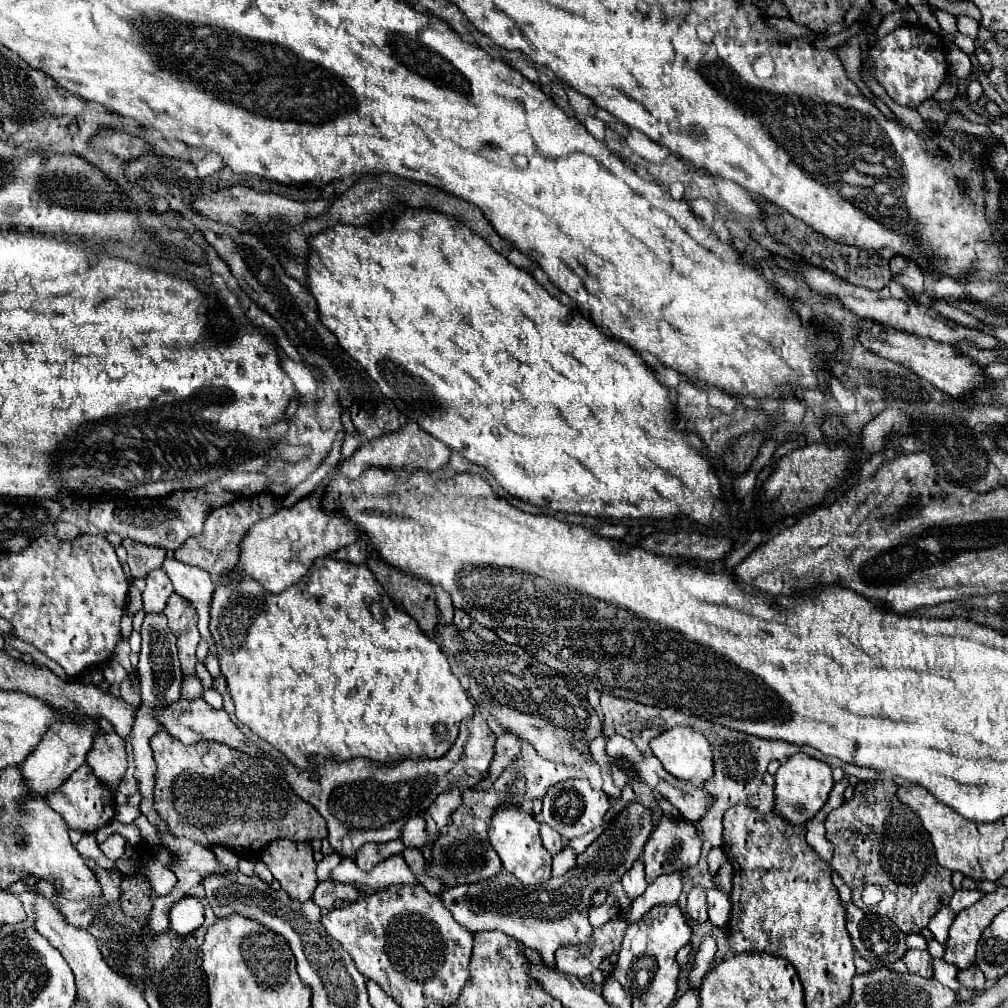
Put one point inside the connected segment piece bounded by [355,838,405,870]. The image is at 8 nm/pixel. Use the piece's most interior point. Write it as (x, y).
(370, 855)

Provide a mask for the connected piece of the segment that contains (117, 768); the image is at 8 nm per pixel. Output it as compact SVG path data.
M101 732L87 754L87 764L109 790L117 790L121 776L127 770L125 740L121 740L115 732Z

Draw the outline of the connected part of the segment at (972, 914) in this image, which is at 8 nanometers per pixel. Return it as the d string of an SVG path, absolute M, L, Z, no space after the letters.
M969 906L961 910L951 928L949 928L949 940L945 944L945 960L949 964L955 964L959 970L967 970L975 964L975 946L977 940L987 926L987 920L983 914L987 908L985 906Z

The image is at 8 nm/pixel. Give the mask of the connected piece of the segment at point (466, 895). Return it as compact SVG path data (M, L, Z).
M631 804L615 818L609 830L605 830L583 854L577 856L575 870L561 878L551 878L549 882L531 888L517 882L517 878L503 870L497 878L491 878L501 880L501 884L463 884L445 888L437 896L463 928L471 932L501 930L503 934L523 942L527 948L539 950L547 962L553 962L553 952L559 946L589 942L589 934L593 930L587 922L591 896L599 890L611 890L611 884L617 882L629 866L633 866L633 862L641 856L651 830L651 812L641 804Z

